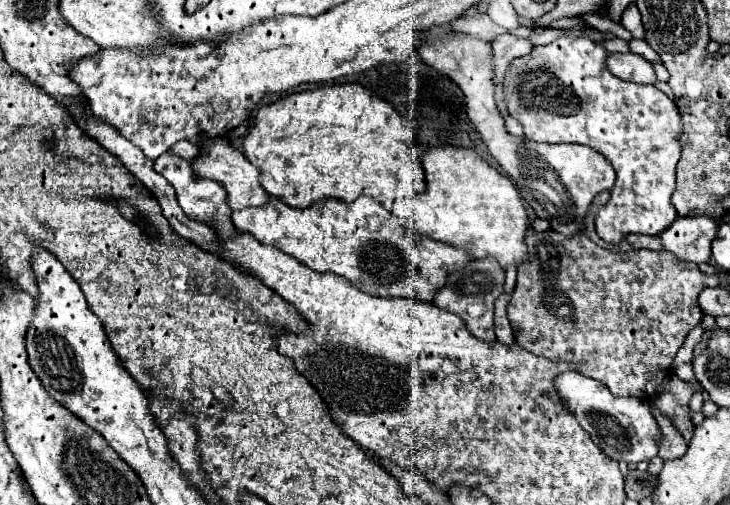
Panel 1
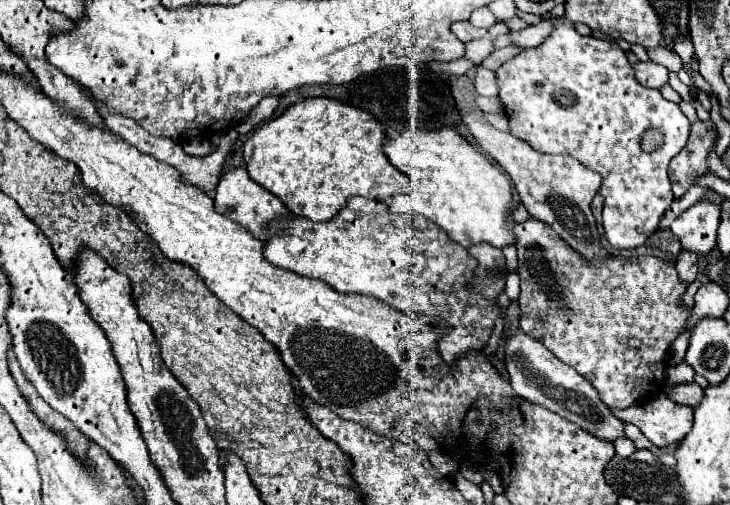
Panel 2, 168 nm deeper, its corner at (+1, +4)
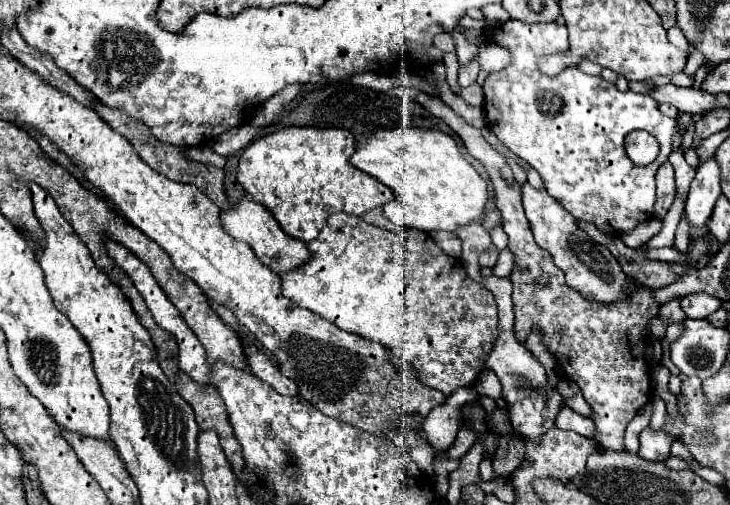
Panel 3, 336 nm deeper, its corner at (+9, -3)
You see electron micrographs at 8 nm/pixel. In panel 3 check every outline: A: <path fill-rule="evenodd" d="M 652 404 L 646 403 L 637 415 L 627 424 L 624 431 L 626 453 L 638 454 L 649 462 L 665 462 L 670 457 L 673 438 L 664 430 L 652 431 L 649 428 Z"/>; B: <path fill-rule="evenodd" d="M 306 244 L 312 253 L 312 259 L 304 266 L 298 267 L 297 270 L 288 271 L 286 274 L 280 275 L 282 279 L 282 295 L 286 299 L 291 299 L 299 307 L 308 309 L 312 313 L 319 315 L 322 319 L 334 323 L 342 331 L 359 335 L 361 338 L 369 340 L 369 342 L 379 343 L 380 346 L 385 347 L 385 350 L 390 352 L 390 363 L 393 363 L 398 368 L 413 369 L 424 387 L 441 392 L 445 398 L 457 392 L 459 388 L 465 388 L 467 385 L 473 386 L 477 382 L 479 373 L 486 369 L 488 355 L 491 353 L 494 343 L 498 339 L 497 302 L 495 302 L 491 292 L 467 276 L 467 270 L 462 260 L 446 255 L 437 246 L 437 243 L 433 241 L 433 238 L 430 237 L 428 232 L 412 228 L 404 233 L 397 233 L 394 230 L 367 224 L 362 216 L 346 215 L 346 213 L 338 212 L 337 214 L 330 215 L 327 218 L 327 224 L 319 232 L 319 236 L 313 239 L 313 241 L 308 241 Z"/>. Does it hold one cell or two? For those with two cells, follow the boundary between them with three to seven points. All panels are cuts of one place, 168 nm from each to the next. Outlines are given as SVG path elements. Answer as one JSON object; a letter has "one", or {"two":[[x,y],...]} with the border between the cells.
{"A":{"two":[[647,425],[639,434],[638,453]]},"B":"one"}

